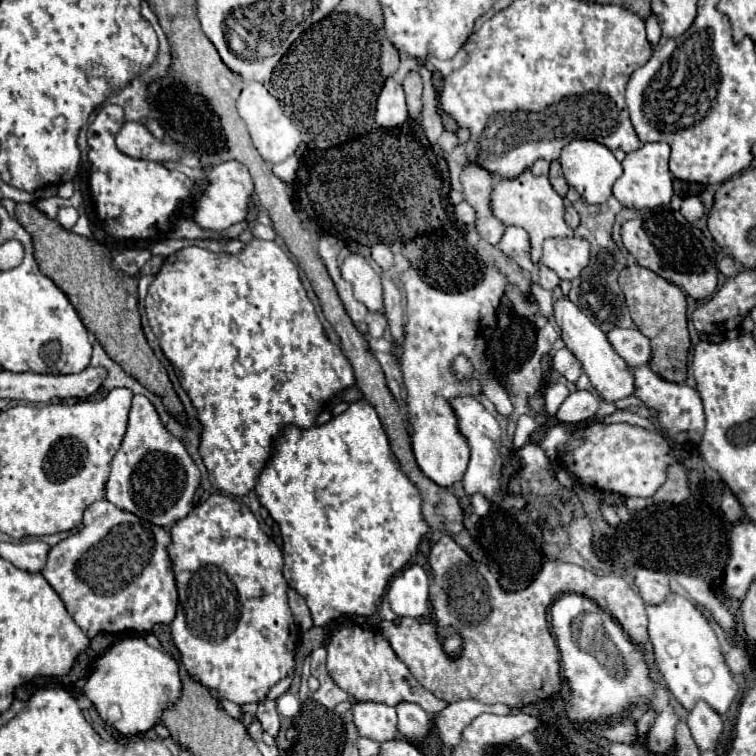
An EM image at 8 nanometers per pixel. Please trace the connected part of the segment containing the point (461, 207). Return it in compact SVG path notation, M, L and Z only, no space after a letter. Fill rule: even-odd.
M467 201L455 205L455 215L459 221L463 221L467 225L475 225L475 209L471 209L471 205L467 205Z

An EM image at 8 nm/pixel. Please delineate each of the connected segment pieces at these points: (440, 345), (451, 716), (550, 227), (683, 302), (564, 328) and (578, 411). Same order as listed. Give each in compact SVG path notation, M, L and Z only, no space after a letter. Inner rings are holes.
M487 267L479 285L463 293L445 293L425 283L419 272L407 269L403 273L403 287L407 295L407 325L405 325L405 353L403 379L407 387L409 421L413 425L413 453L419 469L439 487L449 489L463 479L469 463L469 447L457 429L457 419L447 403L455 395L477 395L481 391L481 355L489 345L495 327L495 309L505 291L505 275ZM465 355L473 363L473 373L467 379L457 379L453 373L455 357Z
M457 701L449 703L443 711L433 715L433 723L437 727L439 739L447 747L455 747L461 741L461 731L481 713L497 713L507 715L511 709L503 703L497 705L483 705L479 701Z
M523 171L519 177L513 177L513 179L499 177L495 181L491 205L493 205L493 215L503 225L519 225L529 233L533 263L537 263L541 259L541 245L547 237L567 237L569 227L563 221L563 213L565 213L563 197L559 197L559 193L555 193L555 189L551 187L551 183L545 175L535 177L535 175L531 175L531 171Z
M631 265L625 267L619 275L619 287L625 293L627 299L627 307L631 311L631 319L635 321L635 325L641 329L643 335L649 337L651 347L653 347L653 359L649 363L649 367L663 377L665 381L671 383L683 383L687 379L687 351L689 351L689 331L687 331L687 299L683 289L679 289L677 285L671 285L671 281L659 277L657 273L653 273L651 269L643 269L641 265Z
M557 299L553 303L553 317L555 323L561 327L561 337L565 341L565 347L581 361L585 373L591 379L591 385L595 391L607 399L607 401L619 401L621 397L633 395L633 377L629 373L629 365L615 353L611 343L607 341L607 335L591 323L591 319L569 299Z
M575 389L567 399L565 403L559 407L557 411L557 419L561 423L583 423L583 421L589 421L595 417L599 409L599 395L593 393L593 391L587 391L587 389Z

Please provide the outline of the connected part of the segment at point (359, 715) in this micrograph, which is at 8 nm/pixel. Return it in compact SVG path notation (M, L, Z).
M353 703L353 717L359 735L369 739L393 739L397 735L395 707L383 703Z

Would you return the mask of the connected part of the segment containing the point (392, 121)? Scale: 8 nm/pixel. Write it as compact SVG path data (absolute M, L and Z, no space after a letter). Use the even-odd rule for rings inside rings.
M389 77L379 93L377 99L377 113L375 113L379 127L397 127L407 119L407 103L405 93L399 81Z

